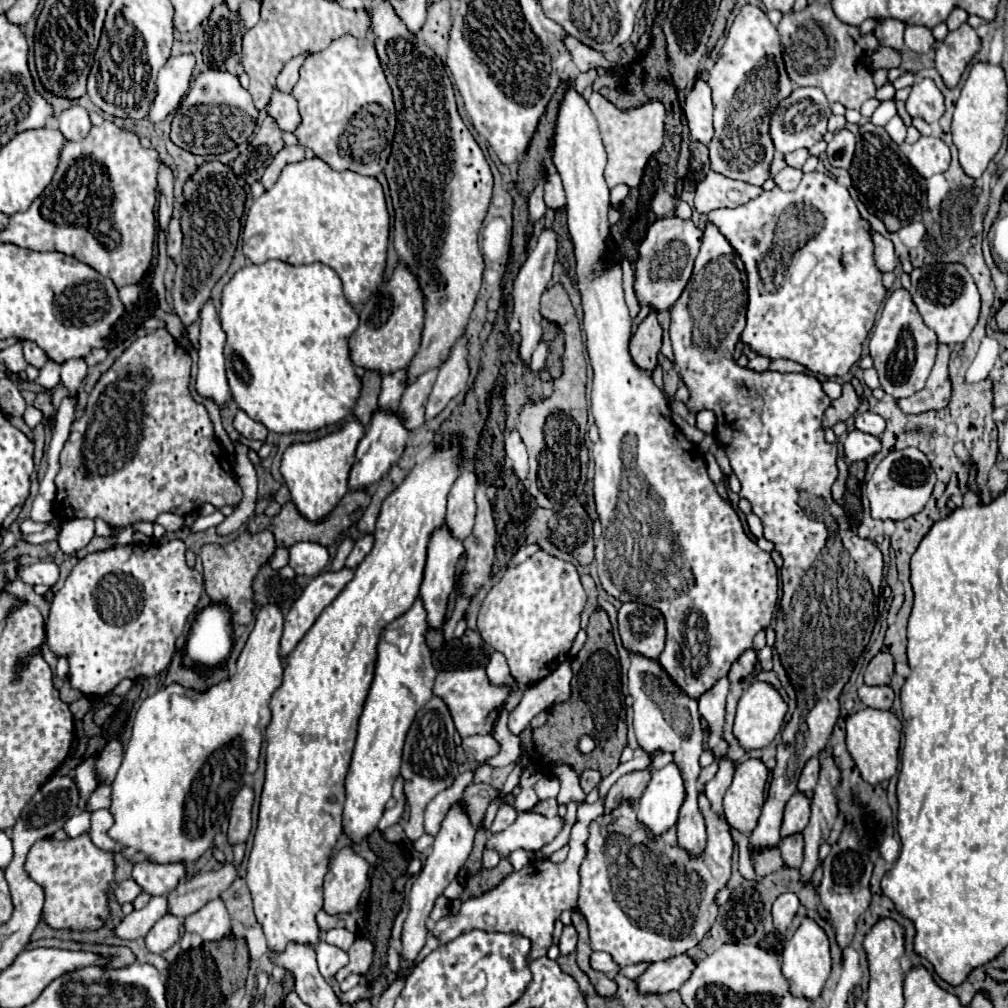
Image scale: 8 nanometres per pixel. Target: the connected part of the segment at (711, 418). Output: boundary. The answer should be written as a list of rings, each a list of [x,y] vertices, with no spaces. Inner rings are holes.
[[[702,409],[698,415],[696,415],[696,427],[702,429],[704,433],[714,433],[714,427],[716,427],[716,413],[712,409]]]

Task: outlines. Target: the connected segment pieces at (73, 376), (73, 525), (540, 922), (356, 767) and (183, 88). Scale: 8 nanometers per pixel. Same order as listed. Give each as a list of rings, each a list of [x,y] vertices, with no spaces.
[[[70,359],[68,363],[62,365],[62,373],[66,373],[66,387],[72,397],[76,397],[78,385],[86,377],[86,363],[84,359]]]
[[[72,519],[62,525],[58,545],[64,553],[72,555],[78,549],[86,547],[94,537],[94,519]]]
[[[600,797],[592,805],[580,803],[576,823],[574,823],[572,835],[570,835],[570,853],[568,853],[564,863],[554,865],[552,861],[536,859],[536,861],[528,863],[526,867],[522,867],[520,871],[512,871],[492,891],[488,891],[480,897],[472,897],[472,899],[462,901],[462,907],[458,913],[448,913],[446,917],[442,917],[434,925],[432,935],[438,937],[440,943],[450,943],[458,935],[468,933],[472,929],[480,929],[486,933],[512,933],[512,931],[516,931],[522,937],[528,937],[532,943],[532,949],[528,953],[528,961],[544,957],[552,945],[552,931],[554,931],[554,923],[560,919],[560,913],[566,909],[570,909],[570,911],[576,909],[578,885],[580,885],[578,867],[586,855],[584,839],[588,837],[588,825],[598,815],[604,813],[604,801],[606,801],[606,797]]]
[[[416,597],[414,605],[404,615],[394,619],[390,625],[392,627],[402,625],[410,635],[400,635],[398,630],[387,627],[379,639],[374,681],[370,685],[364,711],[360,715],[358,739],[350,771],[346,775],[346,803],[342,823],[344,831],[354,841],[368,837],[382,817],[384,805],[392,797],[392,785],[400,773],[400,757],[406,733],[418,709],[432,697],[432,683],[436,677],[436,669],[432,665],[432,653],[426,645],[428,621],[422,599]]]
[[[182,53],[182,55],[170,57],[166,65],[160,69],[158,81],[156,81],[156,99],[148,115],[152,123],[166,119],[172,111],[180,107],[180,101],[186,95],[190,79],[192,79],[194,65],[196,65],[194,55]]]

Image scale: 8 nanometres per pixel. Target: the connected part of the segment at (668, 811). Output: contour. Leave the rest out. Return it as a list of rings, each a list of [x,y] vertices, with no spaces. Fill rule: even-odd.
[[[676,763],[652,771],[652,779],[638,801],[638,819],[656,835],[664,833],[676,823],[680,807],[686,799],[682,771]]]

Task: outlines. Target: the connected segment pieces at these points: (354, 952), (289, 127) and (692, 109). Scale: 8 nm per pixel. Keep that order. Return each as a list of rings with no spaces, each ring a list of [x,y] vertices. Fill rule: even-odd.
[[[356,939],[354,945],[348,949],[350,963],[336,973],[336,981],[342,983],[344,977],[350,975],[350,973],[366,975],[370,963],[372,963],[372,951],[374,951],[374,947],[372,947],[372,943],[368,939]]]
[[[274,87],[272,95],[270,95],[266,111],[268,111],[270,117],[276,119],[278,127],[284,129],[284,131],[294,131],[298,127],[298,123],[300,123],[296,99],[290,93],[280,91],[278,87]]]
[[[700,75],[694,79],[692,89],[686,95],[684,115],[688,119],[690,137],[698,139],[702,143],[708,143],[712,139],[712,99],[710,99],[710,87],[706,79]]]

